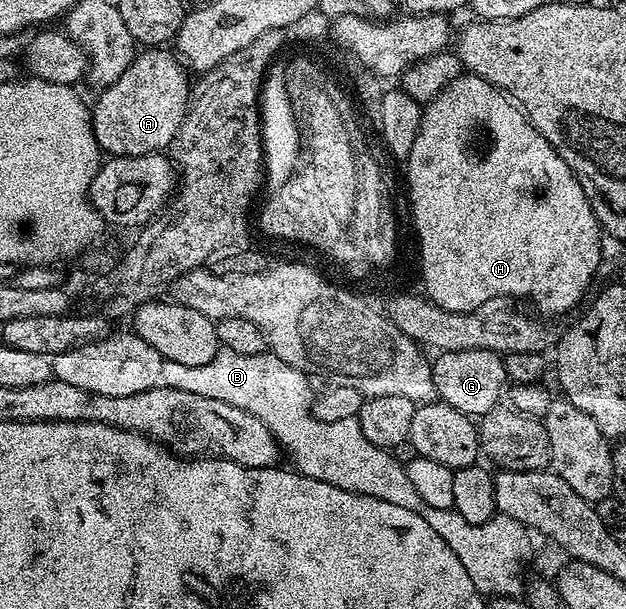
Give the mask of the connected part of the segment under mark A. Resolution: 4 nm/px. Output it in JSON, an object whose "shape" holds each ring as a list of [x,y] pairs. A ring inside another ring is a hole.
{"shape":[[[163,46],[140,51],[135,61],[107,88],[98,93],[91,108],[91,129],[100,149],[111,156],[136,156],[170,149],[187,113],[192,81],[182,59]]]}

